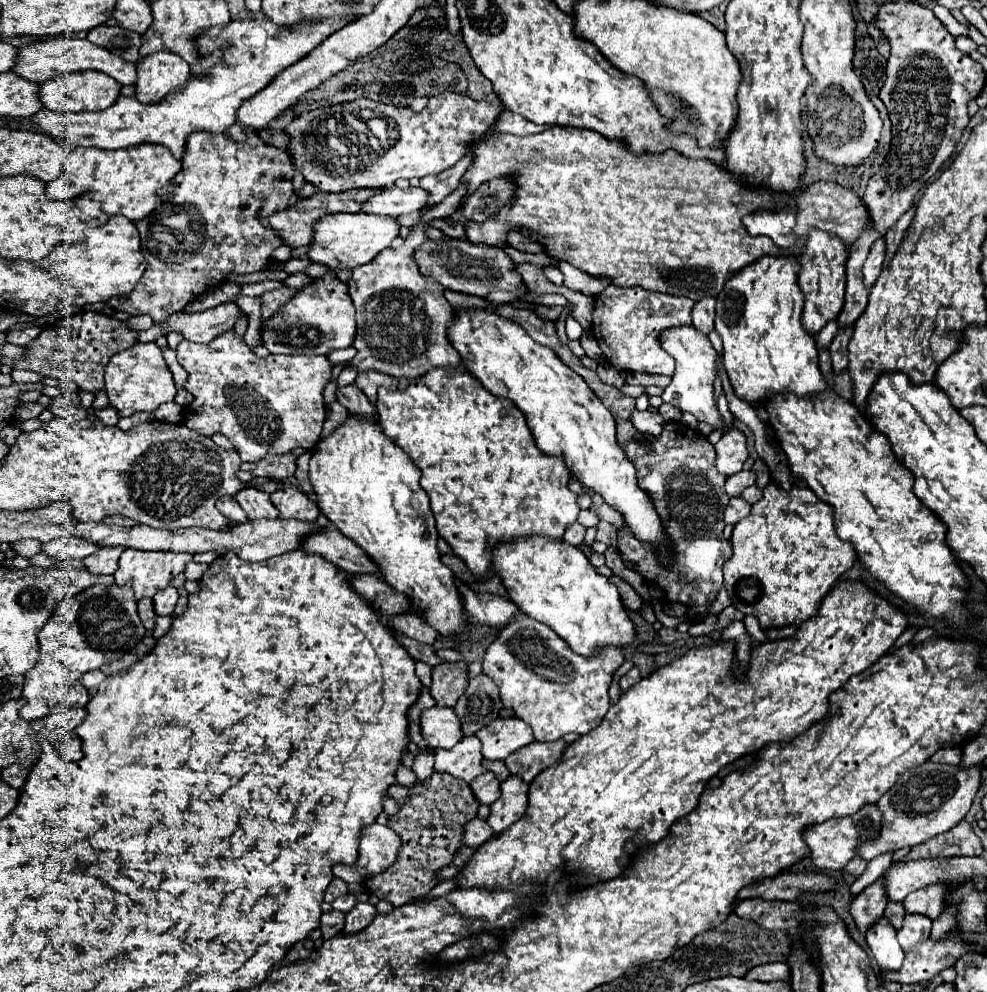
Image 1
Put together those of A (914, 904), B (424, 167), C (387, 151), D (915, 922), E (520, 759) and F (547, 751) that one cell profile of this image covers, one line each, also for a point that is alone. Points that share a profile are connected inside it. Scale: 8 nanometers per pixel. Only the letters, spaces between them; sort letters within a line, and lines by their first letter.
A
B C
D
E F

